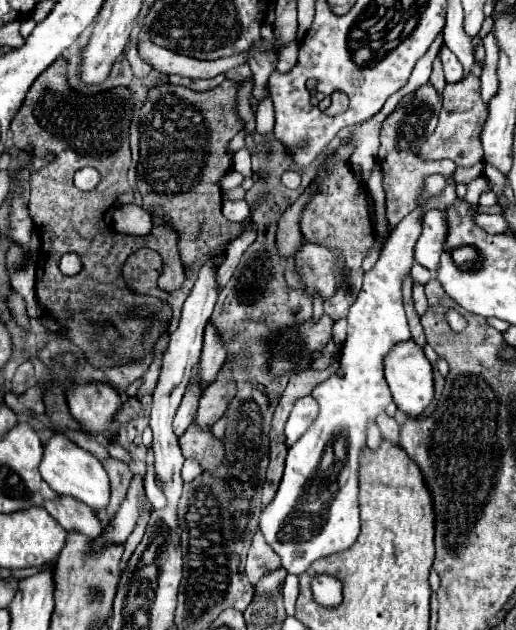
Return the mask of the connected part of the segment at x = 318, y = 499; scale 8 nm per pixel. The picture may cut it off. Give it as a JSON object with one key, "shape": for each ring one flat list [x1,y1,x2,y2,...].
{"shape":[[418,207,392,229,380,259,364,275,362,293,348,313,348,337,340,357,342,371,312,391,320,413,314,425,288,449,280,487,260,515,260,533,292,575,300,575,312,561,328,553,352,547,360,535,358,457,366,447,368,421,376,419,392,401,382,373,382,359,396,343,410,339,402,305,402,281,414,263,412,251,420,233,422,213,426,209]]}

